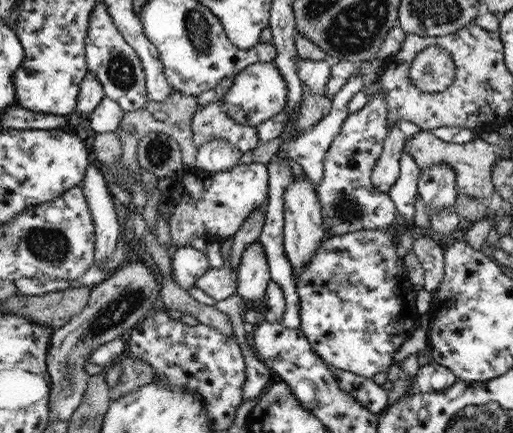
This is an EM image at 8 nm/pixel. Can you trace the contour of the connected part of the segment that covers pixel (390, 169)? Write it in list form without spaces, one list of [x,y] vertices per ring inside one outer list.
[[[397,125],[388,131],[382,153],[372,170],[372,181],[379,192],[387,194],[399,178],[400,158],[404,152],[406,139],[404,132]]]

